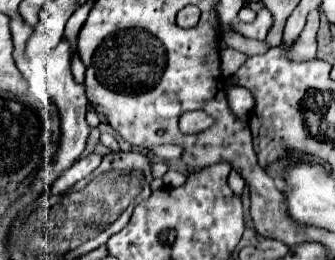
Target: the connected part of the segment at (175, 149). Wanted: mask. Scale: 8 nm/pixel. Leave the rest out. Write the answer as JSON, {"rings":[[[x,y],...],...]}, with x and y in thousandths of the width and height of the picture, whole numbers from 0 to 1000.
{"rings":[[[463,562],[463,569],[451,569],[451,585],[463,600],[475,600],[481,615],[528,615],[546,600],[540,562]]]}

